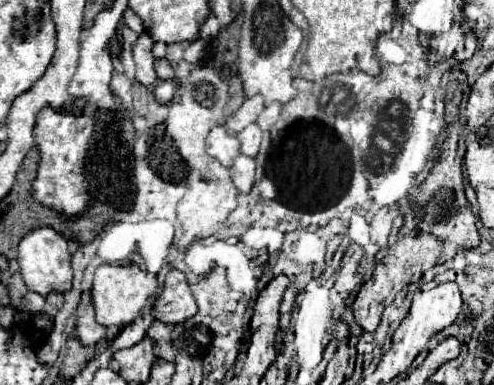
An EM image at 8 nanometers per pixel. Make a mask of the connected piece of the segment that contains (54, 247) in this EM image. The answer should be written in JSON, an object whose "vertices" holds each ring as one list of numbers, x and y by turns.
{"vertices":[[49,226,35,228,23,236,23,240,19,242,17,262,19,262,19,272,25,280,25,286,41,296,47,296,51,290,65,292,71,288,73,270,71,270,69,242,57,230,51,230]]}

